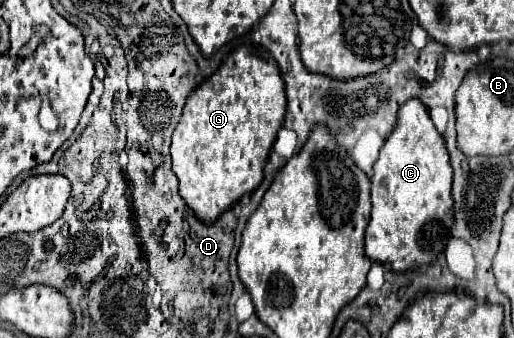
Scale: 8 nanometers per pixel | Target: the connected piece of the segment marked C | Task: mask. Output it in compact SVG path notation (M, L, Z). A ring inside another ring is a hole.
M420 99L406 101L398 111L398 121L371 177L371 217L366 227L366 255L372 261L390 263L394 271L430 265L448 243L452 223L442 223L452 211L452 167L444 137L436 131L428 109ZM430 223L430 229L424 229Z

